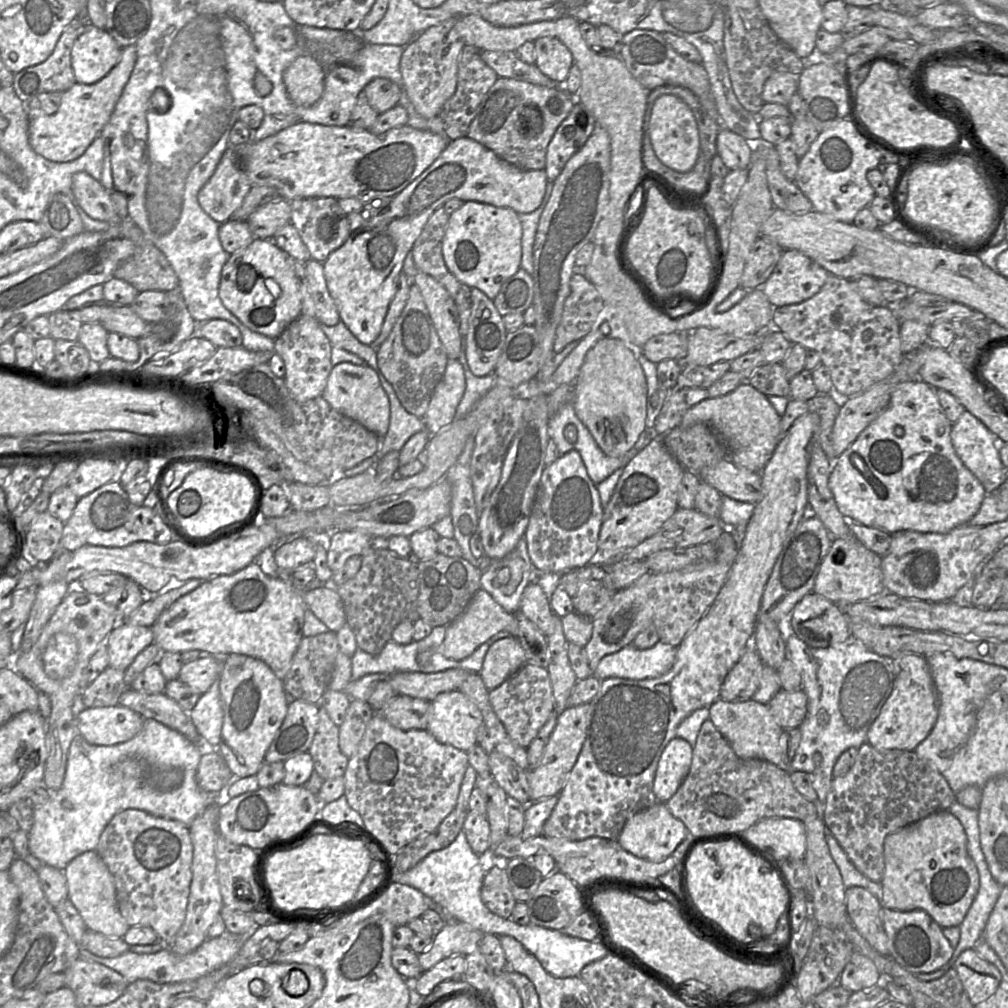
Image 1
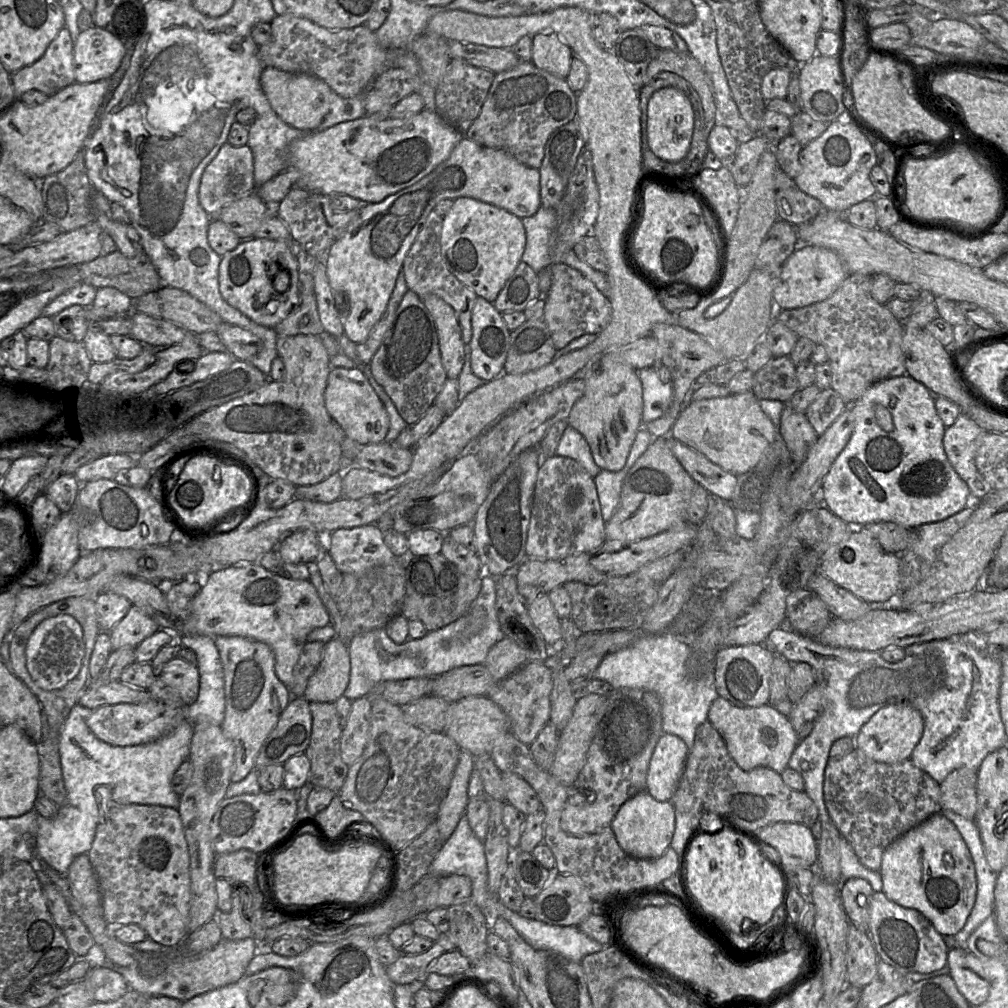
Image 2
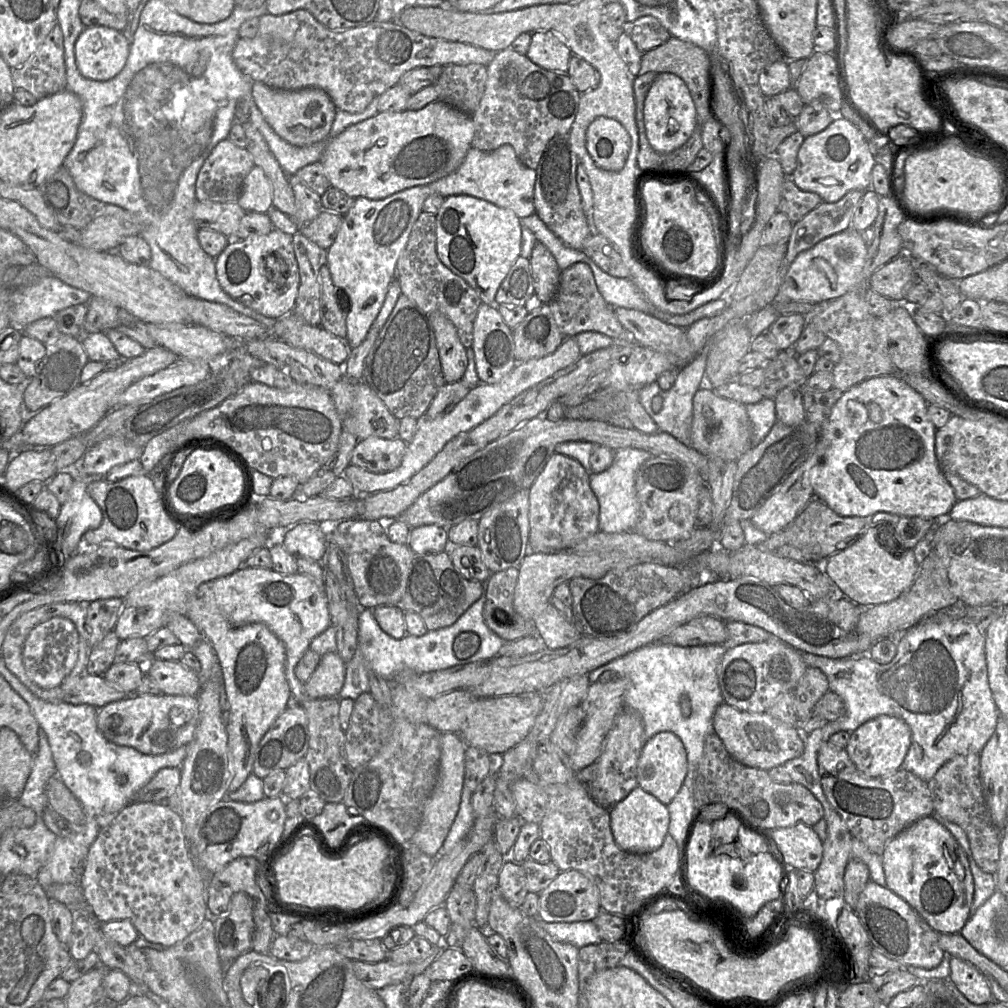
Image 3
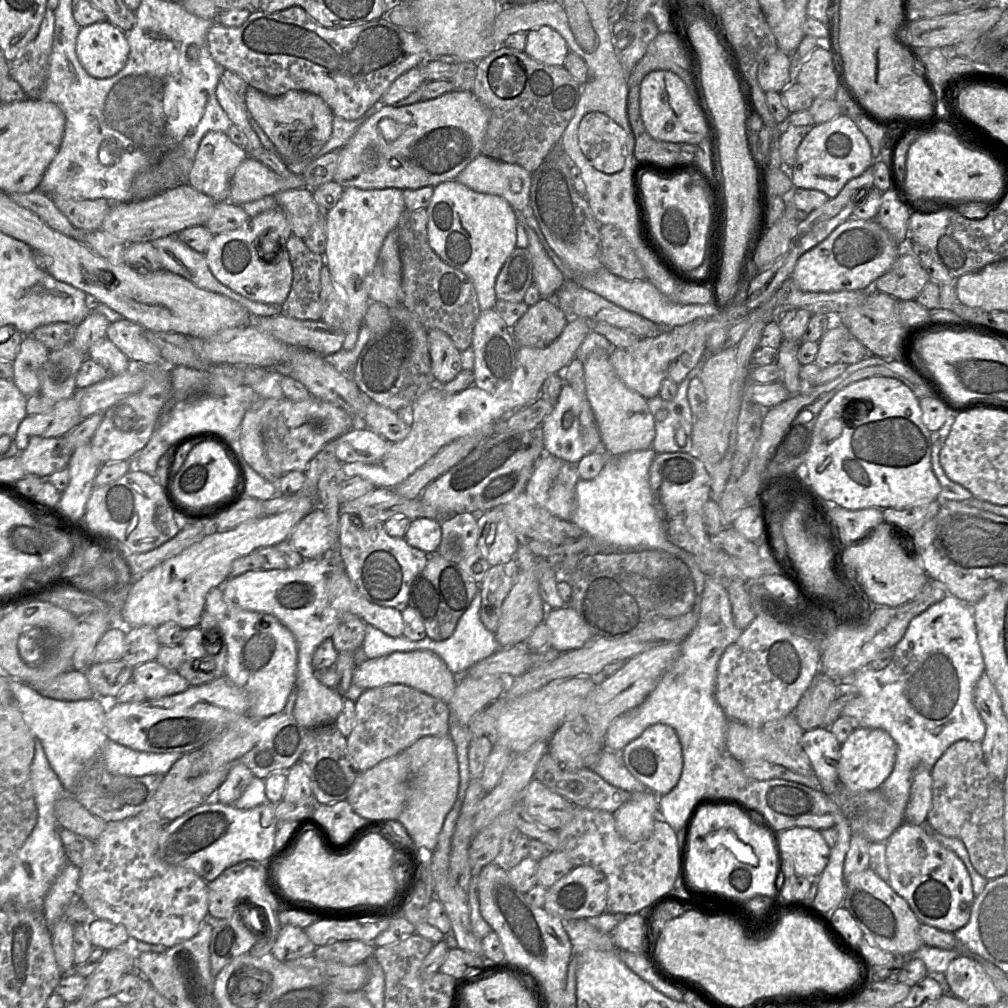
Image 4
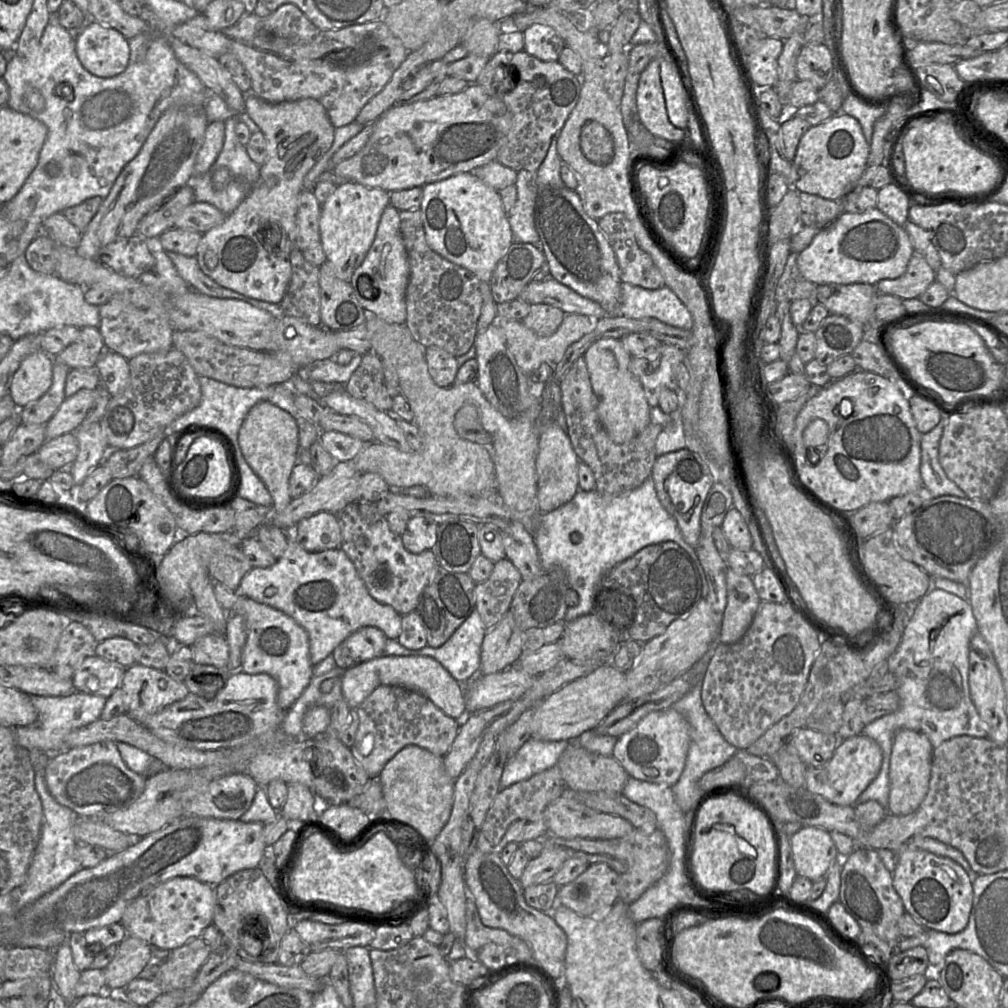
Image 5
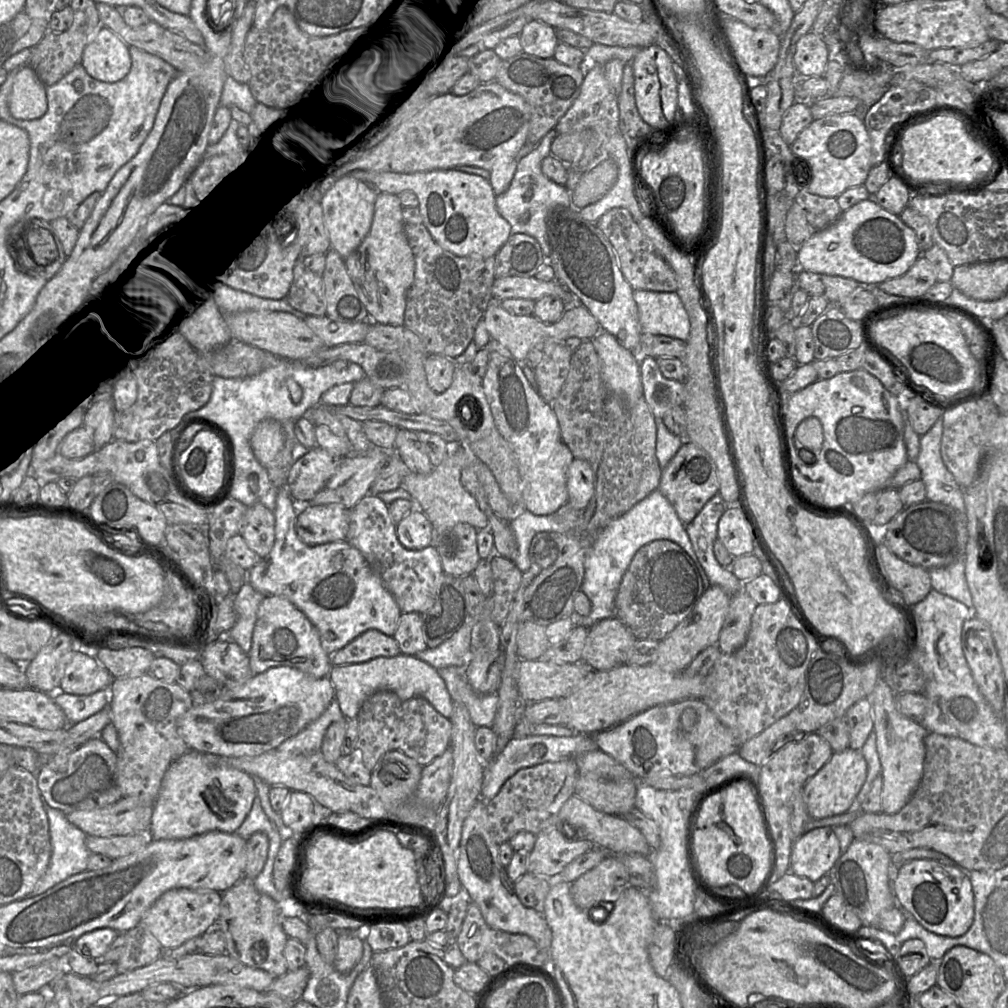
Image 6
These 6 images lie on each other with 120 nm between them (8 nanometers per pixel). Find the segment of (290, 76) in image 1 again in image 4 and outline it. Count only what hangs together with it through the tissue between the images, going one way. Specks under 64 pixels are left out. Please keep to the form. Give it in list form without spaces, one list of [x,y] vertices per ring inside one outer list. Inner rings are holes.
[[[249,86],[245,105],[248,113],[273,142],[277,154],[285,163],[299,163],[310,159],[331,137],[335,115],[326,102],[316,94],[291,90],[281,96],[271,97]]]

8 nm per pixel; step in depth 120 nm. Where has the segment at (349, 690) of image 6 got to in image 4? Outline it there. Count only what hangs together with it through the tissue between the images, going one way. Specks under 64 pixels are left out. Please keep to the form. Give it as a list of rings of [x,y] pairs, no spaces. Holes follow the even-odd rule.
[[[431,651],[394,652],[387,656],[367,659],[353,672],[352,684],[369,690],[391,684],[402,684],[426,693],[448,704],[452,699],[457,677],[450,672],[446,664]]]

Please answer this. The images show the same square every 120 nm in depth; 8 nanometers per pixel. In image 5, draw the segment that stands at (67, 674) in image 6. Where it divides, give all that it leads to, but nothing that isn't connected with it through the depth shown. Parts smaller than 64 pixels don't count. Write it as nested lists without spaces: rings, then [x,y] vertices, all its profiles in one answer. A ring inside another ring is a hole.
[[[96,655],[88,656],[78,666],[71,679],[77,692],[109,698],[115,690],[121,688],[125,671],[126,668],[117,662],[108,661]]]

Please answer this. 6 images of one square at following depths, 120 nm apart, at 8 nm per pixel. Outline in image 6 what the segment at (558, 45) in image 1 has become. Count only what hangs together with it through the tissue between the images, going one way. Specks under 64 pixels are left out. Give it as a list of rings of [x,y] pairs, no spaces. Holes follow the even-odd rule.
[[[539,20],[529,21],[519,34],[524,53],[542,58],[553,58],[560,43],[556,29]]]

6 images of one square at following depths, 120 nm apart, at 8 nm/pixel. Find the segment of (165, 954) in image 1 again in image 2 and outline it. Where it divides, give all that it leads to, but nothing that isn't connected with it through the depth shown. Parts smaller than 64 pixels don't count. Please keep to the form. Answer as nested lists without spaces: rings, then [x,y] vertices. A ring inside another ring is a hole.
[[[253,937],[243,940],[222,938],[210,950],[193,956],[179,956],[173,959],[166,969],[156,976],[146,976],[138,970],[117,966],[114,963],[112,963],[111,969],[124,977],[129,990],[137,991],[148,997],[171,997],[184,1003],[196,996],[240,980],[244,976],[248,964],[260,949],[261,945]]]

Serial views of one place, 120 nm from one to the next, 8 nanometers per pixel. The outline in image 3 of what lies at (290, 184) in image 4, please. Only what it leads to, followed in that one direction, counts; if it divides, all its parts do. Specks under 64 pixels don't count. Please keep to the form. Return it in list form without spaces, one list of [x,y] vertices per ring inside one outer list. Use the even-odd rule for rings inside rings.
[[[257,165],[246,176],[237,203],[246,212],[266,213],[273,206],[270,181]]]

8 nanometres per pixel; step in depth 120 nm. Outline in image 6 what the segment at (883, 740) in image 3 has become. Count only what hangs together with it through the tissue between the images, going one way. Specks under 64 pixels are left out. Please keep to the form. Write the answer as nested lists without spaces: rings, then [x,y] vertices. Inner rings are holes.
[[[860,750],[834,752],[830,760],[803,786],[803,800],[811,819],[823,819],[849,810],[867,777],[867,762]]]

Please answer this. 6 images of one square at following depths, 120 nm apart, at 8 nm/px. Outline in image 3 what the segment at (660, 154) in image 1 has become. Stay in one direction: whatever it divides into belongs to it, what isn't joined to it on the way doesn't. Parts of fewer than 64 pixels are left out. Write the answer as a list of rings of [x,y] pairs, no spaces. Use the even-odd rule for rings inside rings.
[[[660,73],[652,83],[644,103],[644,125],[651,146],[661,154],[683,146],[697,126],[697,112],[686,83],[672,73]]]

